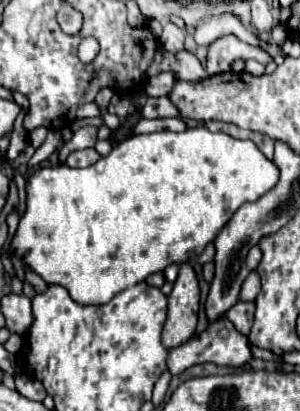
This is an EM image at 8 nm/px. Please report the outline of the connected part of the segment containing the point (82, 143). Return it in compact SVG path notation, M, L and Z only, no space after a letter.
M83 126L83 128L79 128L73 134L73 138L69 142L65 142L63 148L59 150L59 164L63 164L65 158L71 152L81 150L81 148L91 148L91 146L95 146L95 142L97 142L97 128L95 126Z

